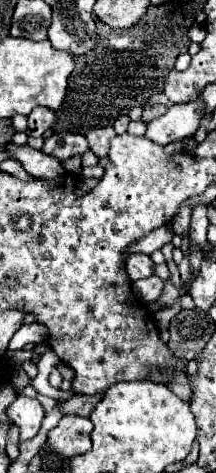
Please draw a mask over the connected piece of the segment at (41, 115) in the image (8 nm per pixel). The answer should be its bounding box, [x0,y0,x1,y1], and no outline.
[27,108,55,136]

